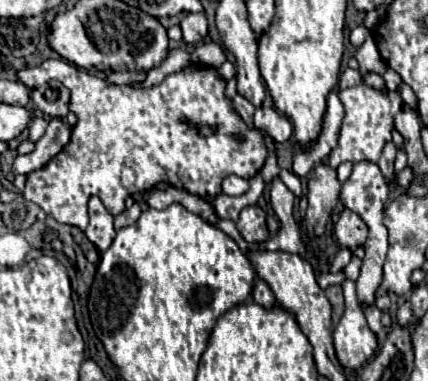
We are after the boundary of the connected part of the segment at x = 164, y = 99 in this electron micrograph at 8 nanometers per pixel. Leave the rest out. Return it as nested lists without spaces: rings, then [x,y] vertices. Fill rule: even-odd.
[[[46,59],[36,67],[24,67],[18,71],[18,79],[30,88],[38,88],[51,79],[62,81],[70,89],[70,111],[78,117],[78,123],[72,129],[70,143],[58,153],[48,165],[38,171],[28,173],[28,181],[24,187],[24,197],[34,201],[52,215],[58,223],[76,225],[82,231],[88,227],[88,201],[90,197],[100,197],[108,213],[118,215],[124,211],[124,201],[132,195],[132,187],[124,187],[120,177],[122,169],[130,167],[136,173],[134,189],[146,191],[156,183],[164,181],[176,189],[184,189],[198,197],[216,197],[220,193],[220,183],[228,173],[244,175],[252,179],[264,165],[264,161],[272,155],[266,145],[266,133],[260,129],[252,129],[244,123],[244,119],[236,113],[232,99],[224,95],[226,79],[218,75],[216,67],[198,67],[188,65],[182,71],[176,71],[164,77],[162,83],[152,87],[118,87],[106,83],[106,79],[80,71],[80,67],[62,61],[62,59]],[[202,129],[212,129],[212,135],[204,135]]]

